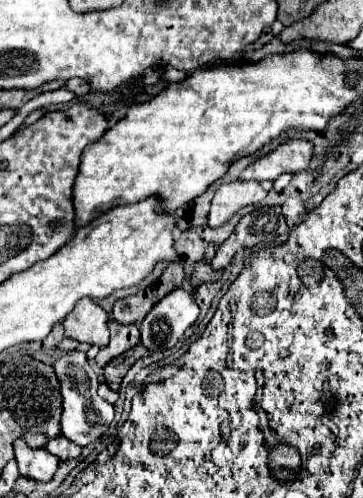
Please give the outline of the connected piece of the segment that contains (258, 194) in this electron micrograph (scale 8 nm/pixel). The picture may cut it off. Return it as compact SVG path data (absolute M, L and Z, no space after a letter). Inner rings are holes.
M235 180L229 184L221 184L213 196L211 212L209 212L209 226L219 228L229 222L235 214L239 214L245 206L255 206L263 202L267 192L259 186L259 182L243 182Z

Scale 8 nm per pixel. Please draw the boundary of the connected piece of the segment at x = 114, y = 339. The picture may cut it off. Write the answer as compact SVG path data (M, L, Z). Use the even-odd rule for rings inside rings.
M109 318L107 324L109 324L109 330L111 330L111 340L109 340L107 346L103 346L99 350L99 354L95 358L97 366L105 366L111 358L115 358L115 356L123 354L125 350L133 348L141 338L141 332L139 332L139 328L135 324L125 326L125 324L115 322L113 318Z

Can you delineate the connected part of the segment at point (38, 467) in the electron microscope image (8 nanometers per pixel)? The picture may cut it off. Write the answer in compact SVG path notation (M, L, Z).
M17 438L13 446L15 446L15 460L19 464L21 476L41 482L53 478L59 464L59 458L55 454L47 452L45 448L31 448L25 444L23 438Z

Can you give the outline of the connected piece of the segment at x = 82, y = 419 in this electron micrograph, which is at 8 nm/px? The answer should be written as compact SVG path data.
M65 352L59 356L53 364L59 386L61 386L61 396L63 396L63 414L61 414L61 432L65 438L73 440L79 446L87 446L93 440L101 438L107 430L109 424L113 422L113 406L105 402L97 394L97 374L89 366L87 354L85 352Z

